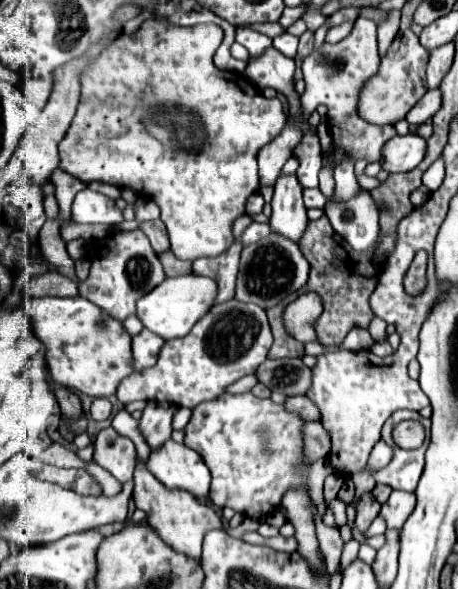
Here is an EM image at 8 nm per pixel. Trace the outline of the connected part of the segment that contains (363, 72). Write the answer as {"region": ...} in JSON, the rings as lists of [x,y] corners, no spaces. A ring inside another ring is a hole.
{"region":[[[357,19],[353,25],[353,31],[339,43],[323,43],[321,47],[313,49],[301,69],[305,79],[305,93],[301,95],[302,116],[298,121],[309,121],[311,113],[317,105],[327,107],[327,119],[329,119],[329,131],[331,131],[331,153],[323,155],[323,165],[331,165],[333,169],[343,161],[343,157],[351,157],[353,161],[365,159],[367,163],[381,161],[381,149],[383,145],[395,137],[395,129],[391,125],[377,127],[365,123],[357,115],[357,97],[363,87],[363,83],[377,73],[379,67],[379,51],[377,51],[377,25],[373,19]]]}

